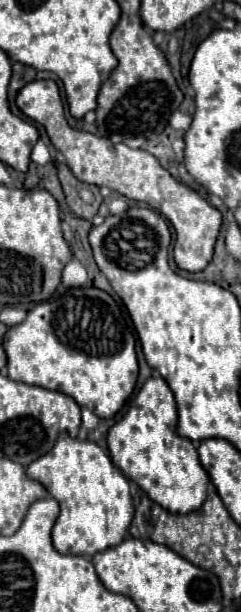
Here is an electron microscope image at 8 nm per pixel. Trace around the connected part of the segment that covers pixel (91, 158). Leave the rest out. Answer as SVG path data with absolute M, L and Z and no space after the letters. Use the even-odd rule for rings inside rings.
M52 79L32 81L24 85L16 97L16 105L24 115L46 127L52 145L64 153L68 167L80 181L94 183L98 187L106 185L118 191L120 195L134 201L144 201L150 207L154 207L158 213L162 213L176 229L174 259L180 269L202 271L210 263L222 227L222 213L216 207L212 207L206 199L202 199L194 189L176 181L158 163L154 155L150 155L144 149L132 149L124 145L124 142L112 143L110 139L96 137L88 131L72 129L64 117L64 105L60 99L58 85Z

